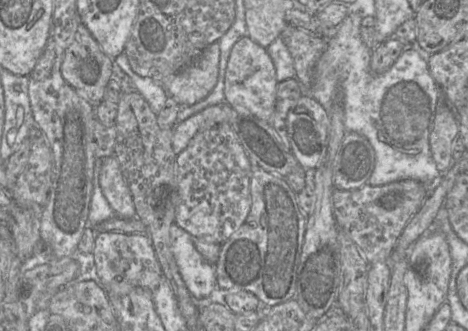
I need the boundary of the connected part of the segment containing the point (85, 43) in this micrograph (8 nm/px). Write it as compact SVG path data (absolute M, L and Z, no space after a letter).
M82 23L79 24L73 42L67 48L61 65L61 73L65 81L84 99L97 105L103 101L105 88L112 78L113 58L106 55L90 31Z

